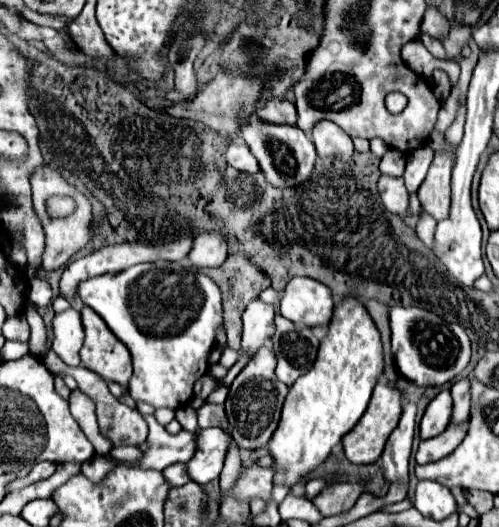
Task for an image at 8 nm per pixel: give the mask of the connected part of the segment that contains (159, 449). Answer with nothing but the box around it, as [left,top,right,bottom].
[136,415,198,471]

